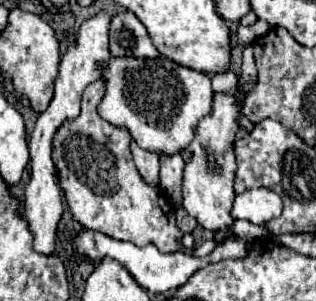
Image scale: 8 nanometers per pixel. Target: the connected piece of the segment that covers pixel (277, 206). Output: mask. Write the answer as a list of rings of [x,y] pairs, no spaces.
[[[259,186],[245,190],[243,194],[237,194],[231,216],[233,218],[243,218],[253,224],[265,224],[281,214],[281,196],[273,192],[271,188]]]

